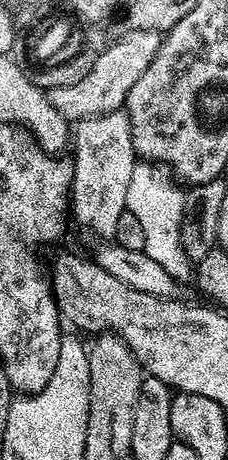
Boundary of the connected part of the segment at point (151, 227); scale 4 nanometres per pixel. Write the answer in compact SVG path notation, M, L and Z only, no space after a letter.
M146 160L136 161L133 168L133 176L129 176L129 192L127 193L127 208L141 220L141 228L145 228L144 252L169 276L177 280L190 279L193 274L193 263L188 258L183 241L181 240L181 228L183 227L183 216L187 212L187 195L184 187L178 181L173 180L162 165L152 164Z

